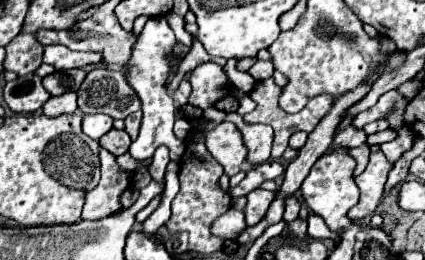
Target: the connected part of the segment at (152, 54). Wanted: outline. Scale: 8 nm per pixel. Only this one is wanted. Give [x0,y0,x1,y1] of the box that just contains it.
[124,16,187,162]

